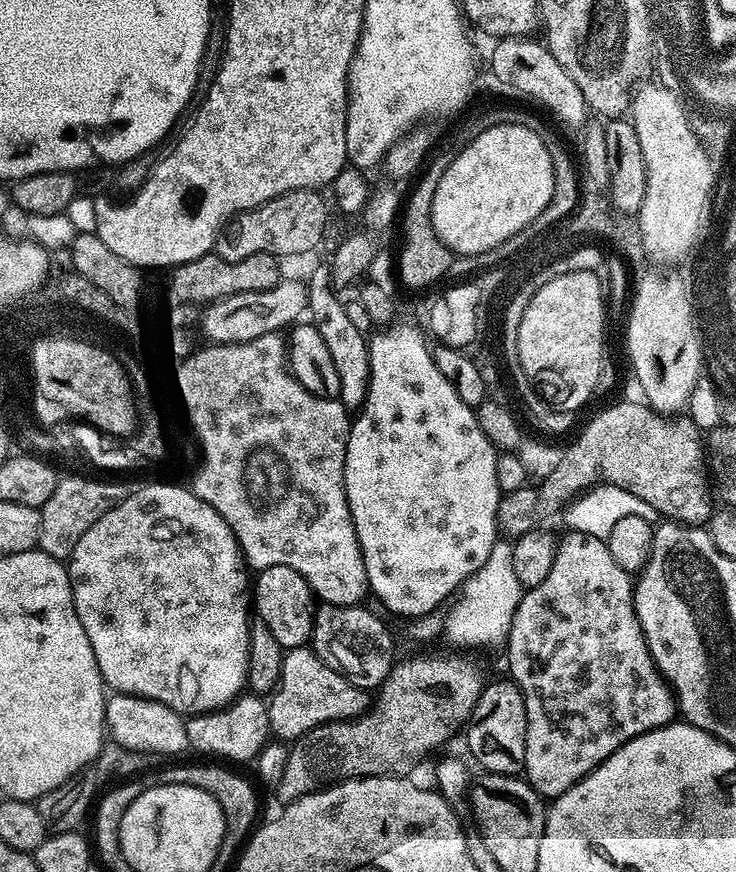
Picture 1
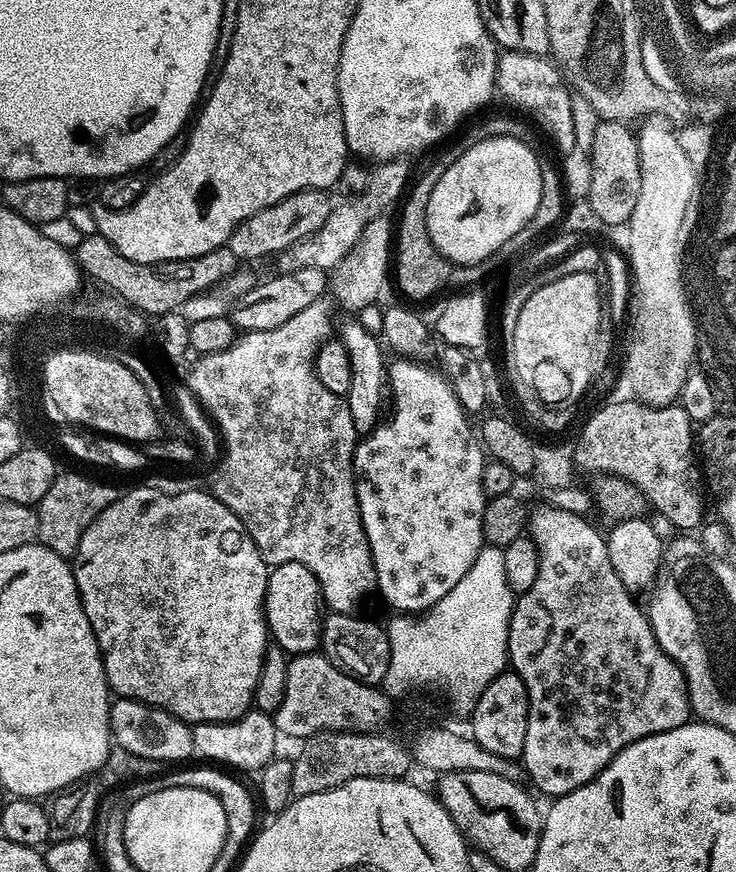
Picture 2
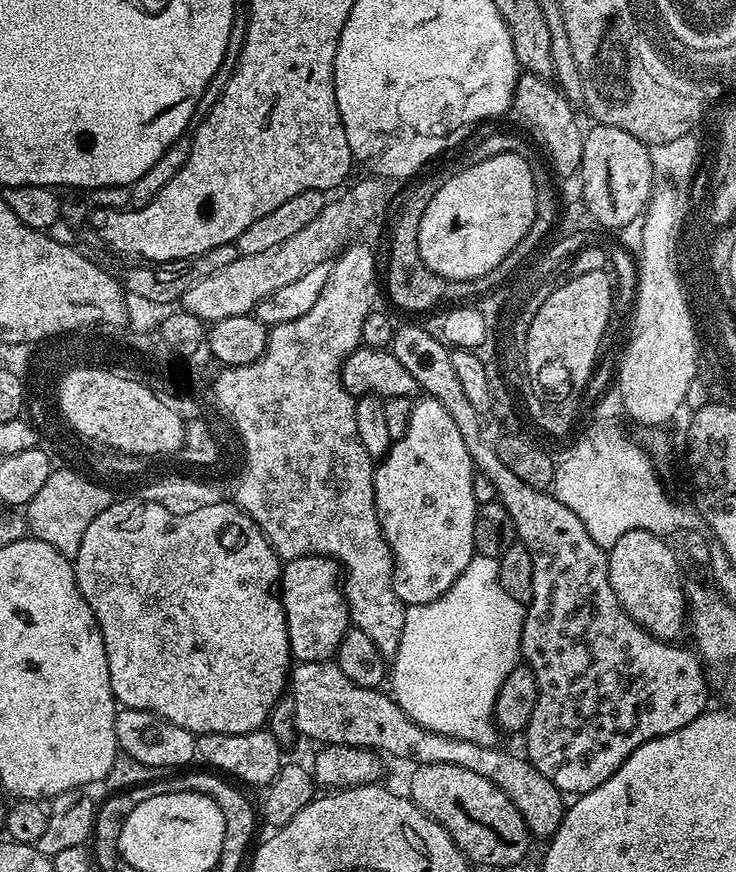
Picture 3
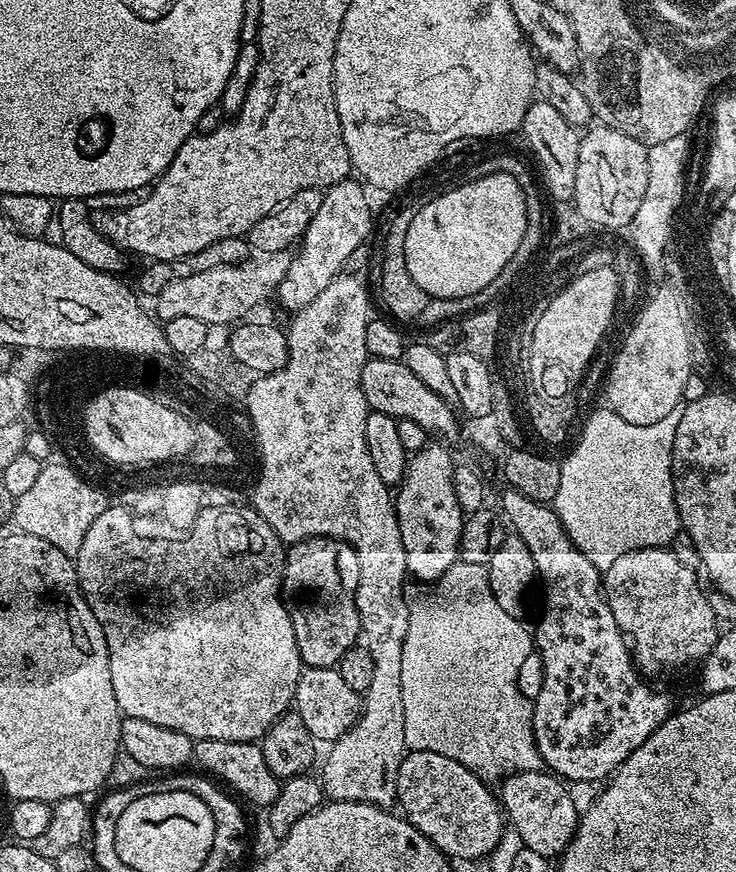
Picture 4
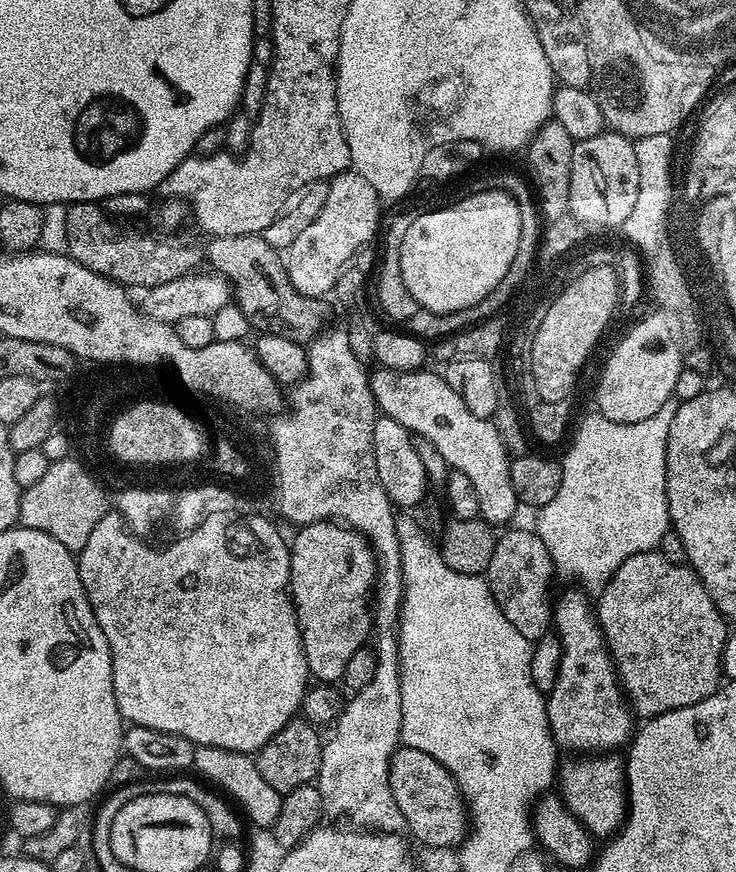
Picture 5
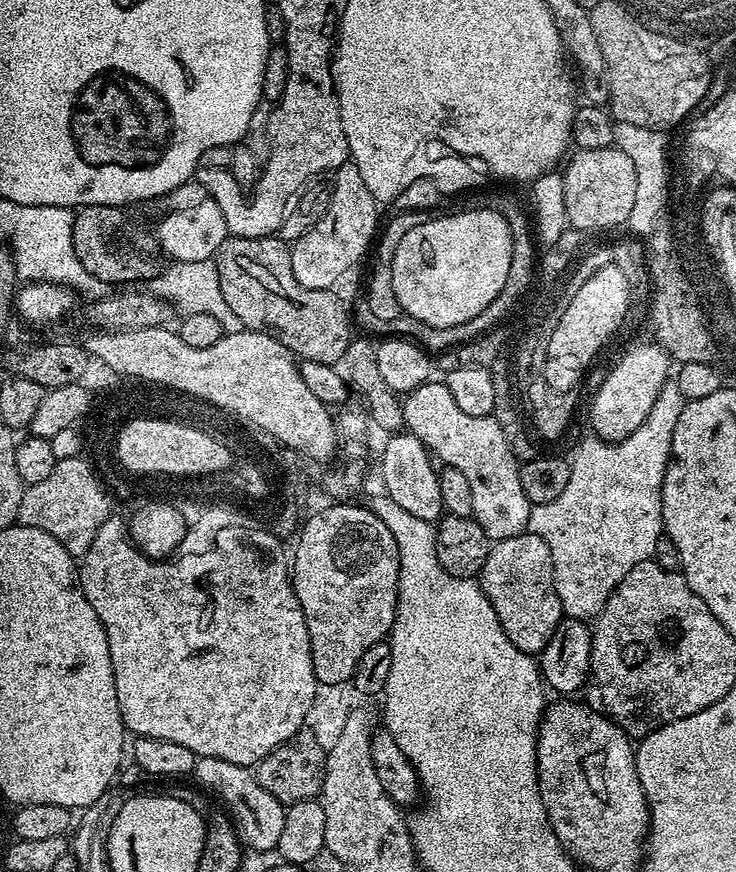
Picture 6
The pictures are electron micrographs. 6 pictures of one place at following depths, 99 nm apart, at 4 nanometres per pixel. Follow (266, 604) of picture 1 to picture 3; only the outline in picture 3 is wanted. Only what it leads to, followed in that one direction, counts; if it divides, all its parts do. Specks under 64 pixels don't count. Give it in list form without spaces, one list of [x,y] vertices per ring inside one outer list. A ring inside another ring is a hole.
[[[299,556],[287,561],[280,573],[278,595],[284,607],[291,659],[296,662],[331,661],[350,627],[340,565],[331,556]]]

